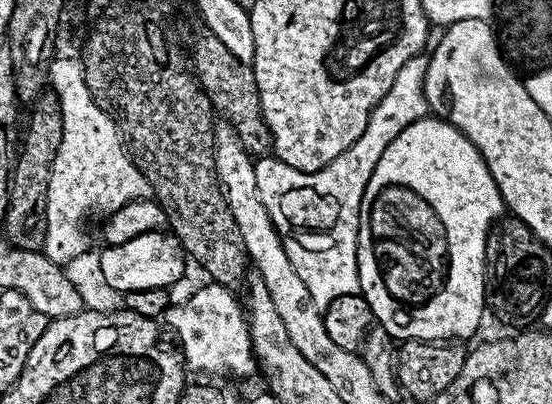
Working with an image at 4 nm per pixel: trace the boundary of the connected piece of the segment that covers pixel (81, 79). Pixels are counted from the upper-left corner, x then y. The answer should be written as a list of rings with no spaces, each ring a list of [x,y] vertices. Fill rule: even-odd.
[[[54,56],[49,66],[48,80],[63,111],[63,143],[59,143],[59,151],[55,155],[55,163],[51,171],[51,183],[47,187],[47,239],[43,252],[56,265],[65,267],[68,266],[68,261],[83,256],[85,248],[89,245],[89,237],[85,234],[84,217],[92,215],[94,206],[105,209],[104,211],[121,209],[132,201],[152,198],[153,188],[151,183],[147,183],[139,167],[135,167],[135,163],[129,158],[129,152],[122,145],[121,135],[113,120],[98,107],[89,93],[85,82],[85,68],[81,65],[80,56]]]

